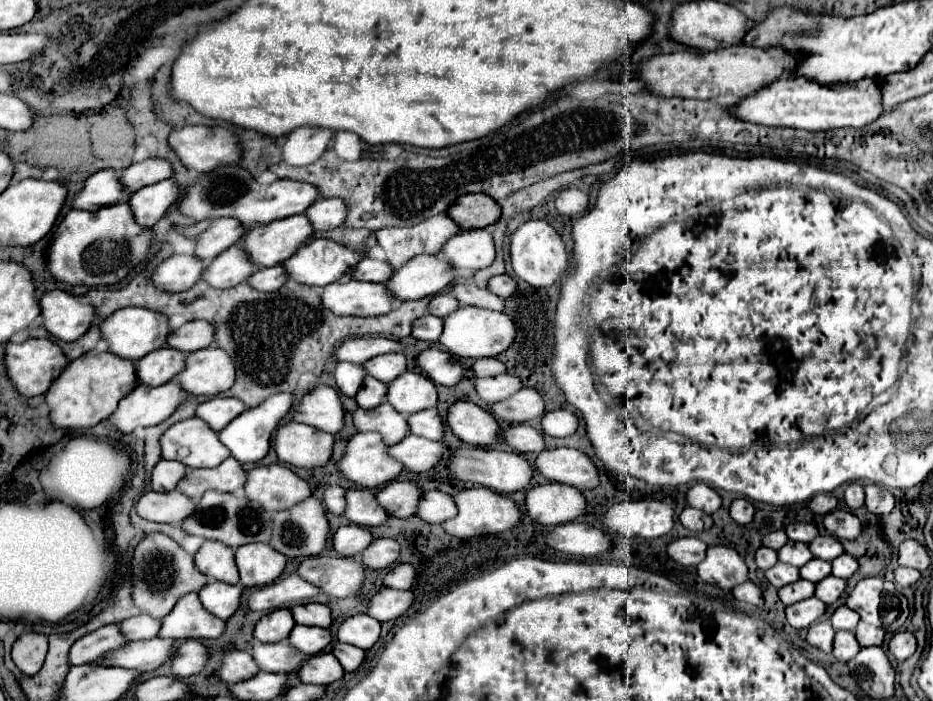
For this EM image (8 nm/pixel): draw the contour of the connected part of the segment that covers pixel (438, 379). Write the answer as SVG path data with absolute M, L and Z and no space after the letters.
M427 349L419 355L419 367L429 375L429 379L433 379L437 385L445 385L445 387L455 387L463 377L465 377L465 369L463 363L453 359L447 351L439 351L439 349Z

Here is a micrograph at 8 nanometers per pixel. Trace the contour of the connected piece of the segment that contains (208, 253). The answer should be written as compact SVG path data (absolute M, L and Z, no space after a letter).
M215 219L209 229L197 237L195 255L203 261L211 261L221 255L221 251L235 245L245 231L249 229L243 223L237 223L237 219Z

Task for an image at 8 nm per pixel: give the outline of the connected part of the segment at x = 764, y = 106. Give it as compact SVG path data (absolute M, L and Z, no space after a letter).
M781 77L779 81L771 83L769 87L763 87L755 95L741 99L731 111L735 117L751 123L761 123L771 127L795 127L795 129L807 129L807 131L829 131L839 127L867 127L877 117L881 117L883 107L881 107L879 81L871 77L849 81L849 83L817 83L805 77Z

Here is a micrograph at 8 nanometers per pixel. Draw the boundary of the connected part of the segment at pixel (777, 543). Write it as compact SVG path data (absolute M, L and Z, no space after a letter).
M779 529L779 531L773 531L773 533L769 533L769 535L765 535L763 537L763 545L765 547L771 547L771 549L781 549L785 543L789 541L789 537L785 535L785 531L783 529Z

